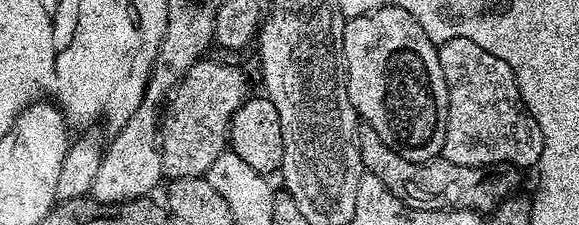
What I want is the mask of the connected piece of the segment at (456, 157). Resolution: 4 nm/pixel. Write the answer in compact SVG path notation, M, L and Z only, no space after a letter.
M449 39L438 46L438 50L441 71L447 84L447 122L441 156L449 163L478 169L482 165L514 165L527 171L530 165L531 168L538 166L543 146L541 127L537 127L533 115L521 99L509 63L505 63L505 59L497 59L497 55L489 55L485 47L477 47L477 43L470 39Z

